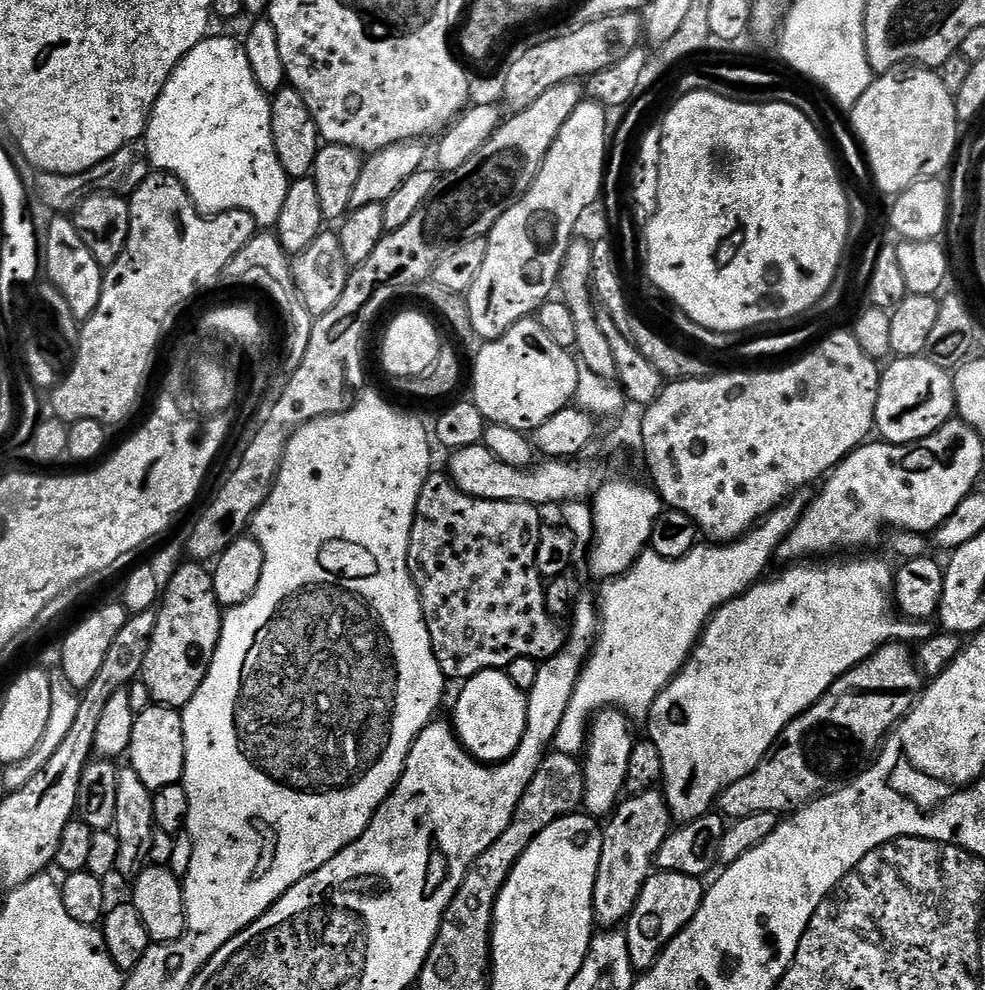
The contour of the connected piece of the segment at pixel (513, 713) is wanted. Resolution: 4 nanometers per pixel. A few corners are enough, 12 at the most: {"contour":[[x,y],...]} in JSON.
{"contour":[[507,671],[463,681],[450,720],[482,764],[519,753],[528,697]]}

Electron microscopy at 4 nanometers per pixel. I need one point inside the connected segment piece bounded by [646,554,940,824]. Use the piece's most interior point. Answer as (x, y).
(764, 658)

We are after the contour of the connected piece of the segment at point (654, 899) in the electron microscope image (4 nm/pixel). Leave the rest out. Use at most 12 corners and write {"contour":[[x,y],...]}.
{"contour":[[653,871],[626,921],[633,969],[651,968],[698,914],[699,876]]}

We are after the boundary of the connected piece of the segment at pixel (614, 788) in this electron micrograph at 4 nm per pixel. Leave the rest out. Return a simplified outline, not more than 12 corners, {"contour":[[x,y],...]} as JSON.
{"contour":[[619,708],[590,721],[583,811],[607,818],[625,791],[633,721]]}

